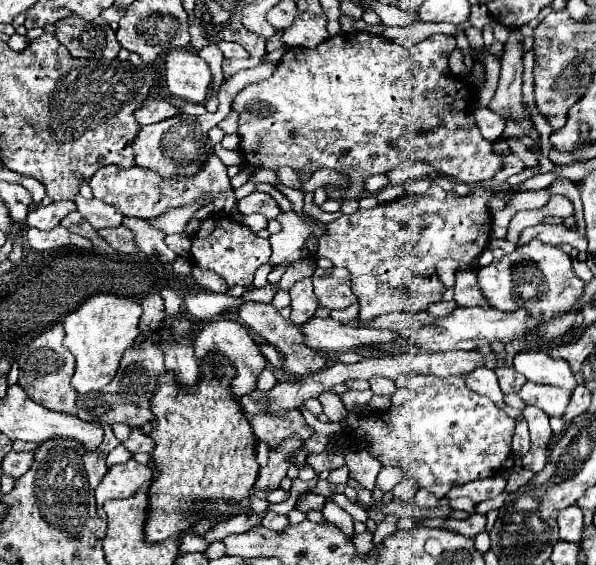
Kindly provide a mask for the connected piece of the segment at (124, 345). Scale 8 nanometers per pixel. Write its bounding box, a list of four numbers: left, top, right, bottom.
[63,294,143,392]

